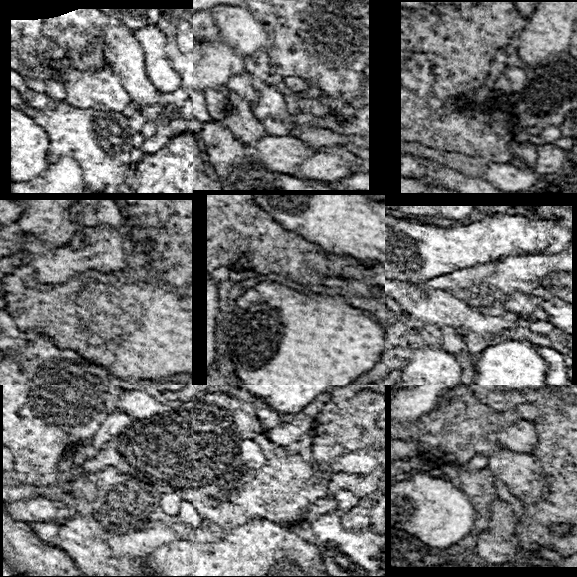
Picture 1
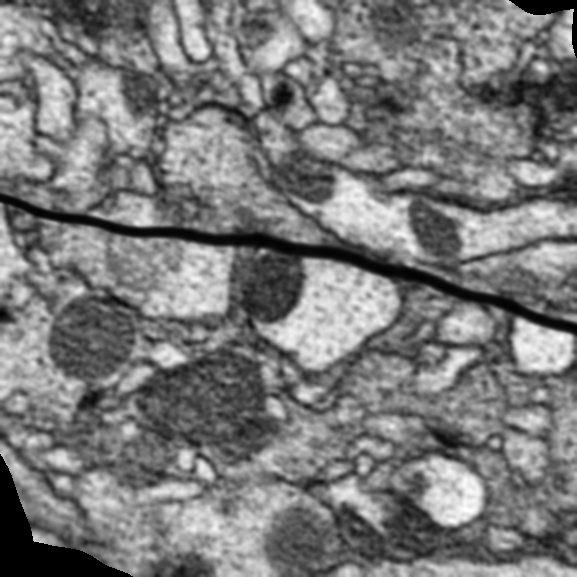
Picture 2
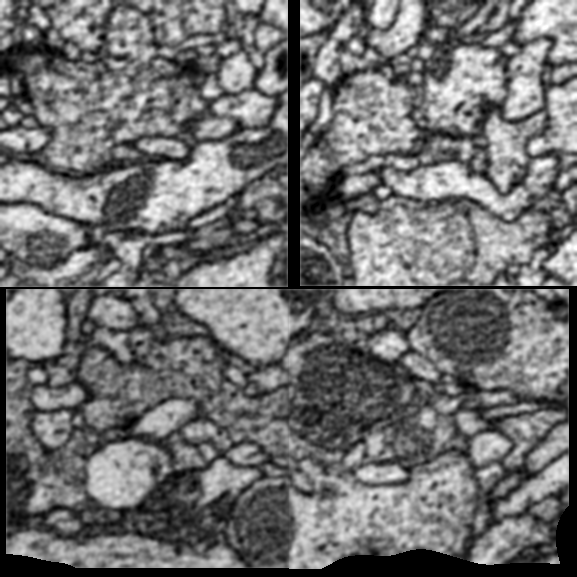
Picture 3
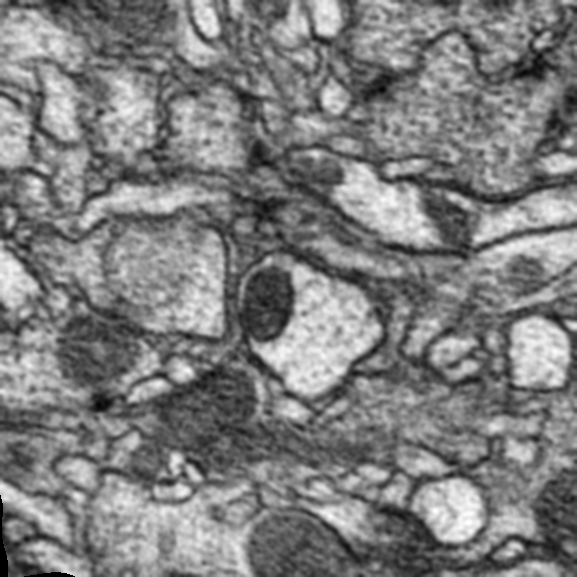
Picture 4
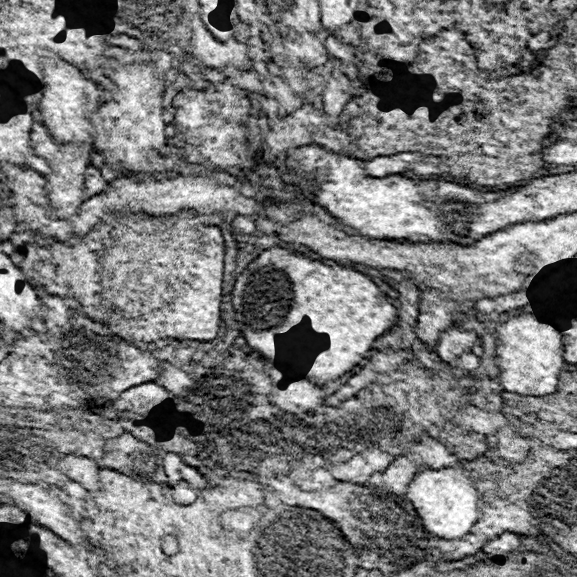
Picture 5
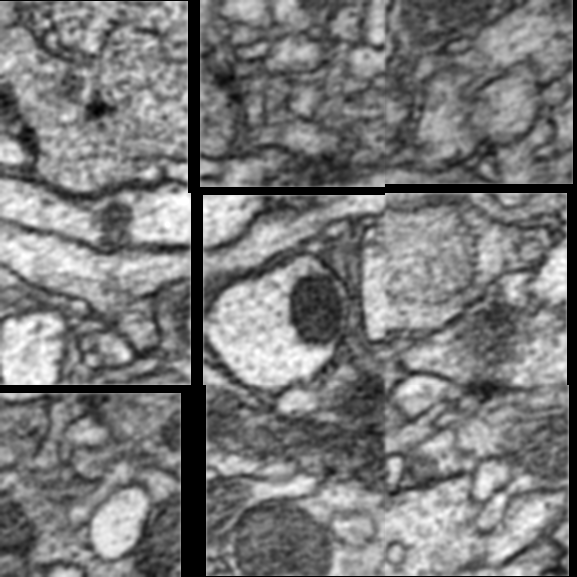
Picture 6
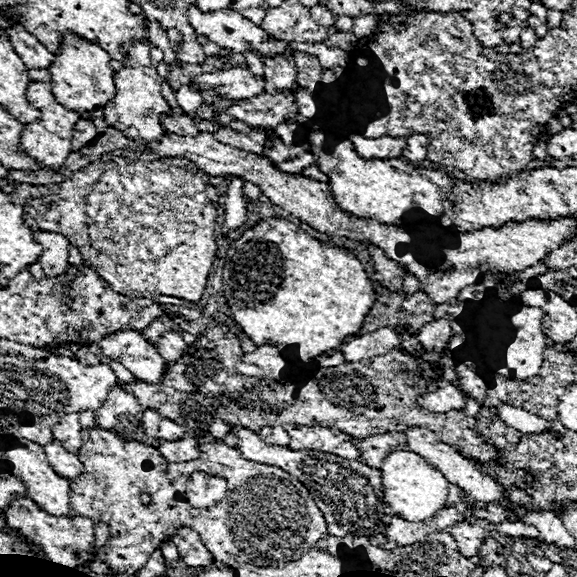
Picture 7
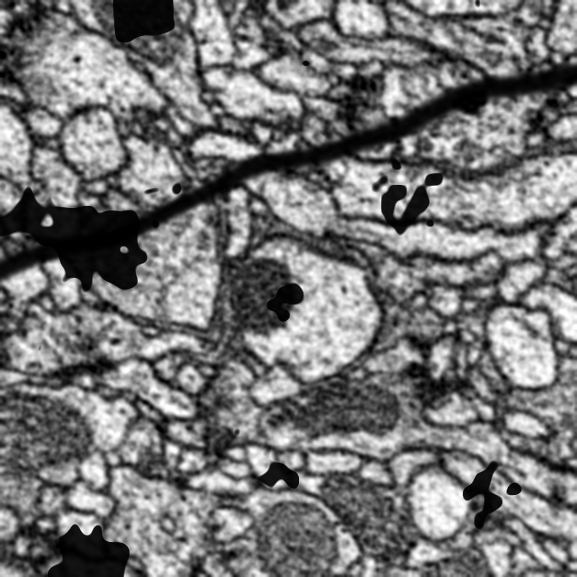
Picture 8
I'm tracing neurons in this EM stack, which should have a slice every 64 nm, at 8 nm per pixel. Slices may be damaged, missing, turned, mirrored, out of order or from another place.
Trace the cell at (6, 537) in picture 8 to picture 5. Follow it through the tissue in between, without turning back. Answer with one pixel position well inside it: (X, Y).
(8, 517)

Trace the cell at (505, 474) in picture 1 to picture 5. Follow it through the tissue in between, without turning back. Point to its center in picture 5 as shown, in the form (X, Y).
(512, 447)

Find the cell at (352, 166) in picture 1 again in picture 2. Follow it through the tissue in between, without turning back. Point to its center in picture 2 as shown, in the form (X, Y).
(376, 160)

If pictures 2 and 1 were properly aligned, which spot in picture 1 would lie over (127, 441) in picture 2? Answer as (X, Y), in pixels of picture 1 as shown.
(110, 489)

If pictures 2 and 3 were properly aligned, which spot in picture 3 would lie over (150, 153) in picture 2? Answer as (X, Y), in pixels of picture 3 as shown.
(427, 122)

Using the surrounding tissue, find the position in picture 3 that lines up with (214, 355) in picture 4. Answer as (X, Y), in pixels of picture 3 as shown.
(351, 332)

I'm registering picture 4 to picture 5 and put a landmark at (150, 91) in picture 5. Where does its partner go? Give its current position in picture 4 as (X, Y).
(144, 97)

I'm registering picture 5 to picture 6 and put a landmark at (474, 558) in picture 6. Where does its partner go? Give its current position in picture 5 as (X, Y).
(99, 544)

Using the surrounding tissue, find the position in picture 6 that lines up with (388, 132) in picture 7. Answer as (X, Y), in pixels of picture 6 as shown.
(182, 156)

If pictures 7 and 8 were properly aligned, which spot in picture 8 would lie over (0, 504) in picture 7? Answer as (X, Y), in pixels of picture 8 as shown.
(27, 548)

